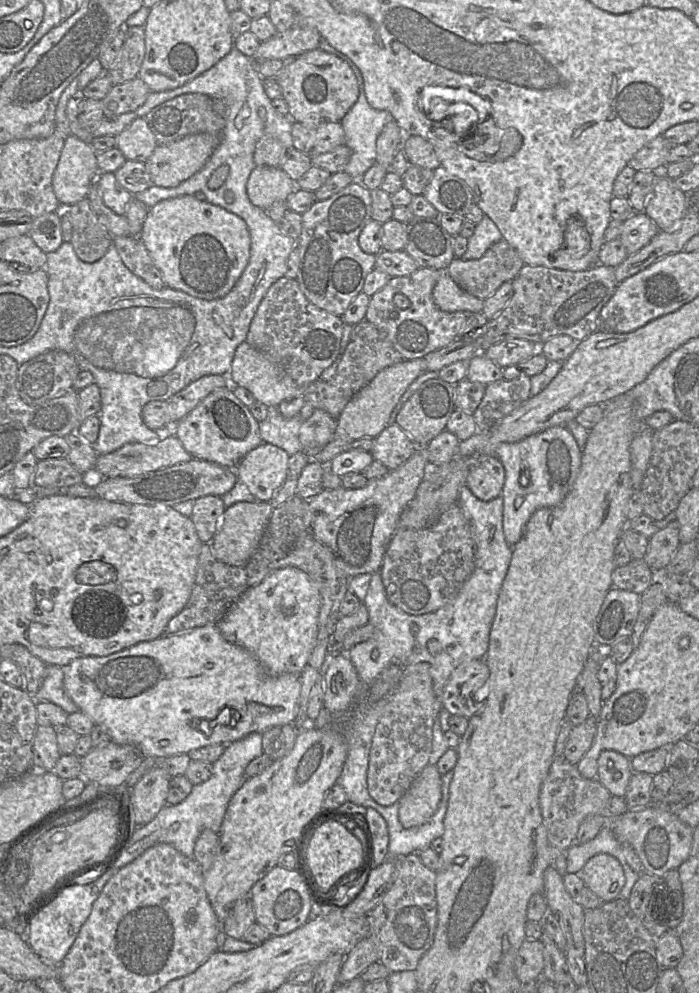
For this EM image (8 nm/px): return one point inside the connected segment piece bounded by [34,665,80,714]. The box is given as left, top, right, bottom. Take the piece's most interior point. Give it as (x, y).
(53, 690)

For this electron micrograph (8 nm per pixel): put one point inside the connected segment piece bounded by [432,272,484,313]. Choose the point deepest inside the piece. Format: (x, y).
(447, 295)

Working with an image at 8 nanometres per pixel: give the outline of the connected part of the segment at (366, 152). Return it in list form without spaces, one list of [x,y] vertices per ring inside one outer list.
[[[321,39],[319,48],[323,51],[332,53],[342,60],[344,60],[355,73],[358,85],[359,85],[359,97],[356,103],[352,106],[352,108],[348,111],[348,113],[344,116],[344,118],[340,121],[345,131],[345,145],[347,145],[352,153],[349,162],[344,168],[345,173],[347,173],[353,181],[359,181],[364,173],[370,169],[373,164],[376,162],[376,144],[377,139],[380,133],[382,132],[384,126],[394,120],[393,116],[390,112],[385,110],[378,110],[370,106],[368,103],[365,87],[364,87],[364,78],[362,76],[361,71],[355,65],[355,63],[345,54],[334,48],[327,40]]]

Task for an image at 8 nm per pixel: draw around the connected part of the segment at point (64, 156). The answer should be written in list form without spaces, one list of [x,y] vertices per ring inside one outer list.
[[[67,135],[52,178],[53,191],[62,208],[88,196],[100,171],[90,143]]]

